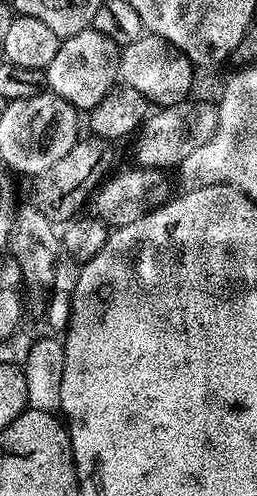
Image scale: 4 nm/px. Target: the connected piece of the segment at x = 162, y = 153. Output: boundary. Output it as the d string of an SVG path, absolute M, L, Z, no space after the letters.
M191 102L174 103L148 114L146 123L134 140L136 141L134 162L138 166L160 169L178 168L185 161L185 157L189 157L189 153L197 153L201 145L210 141L219 124L219 108L214 102Z

